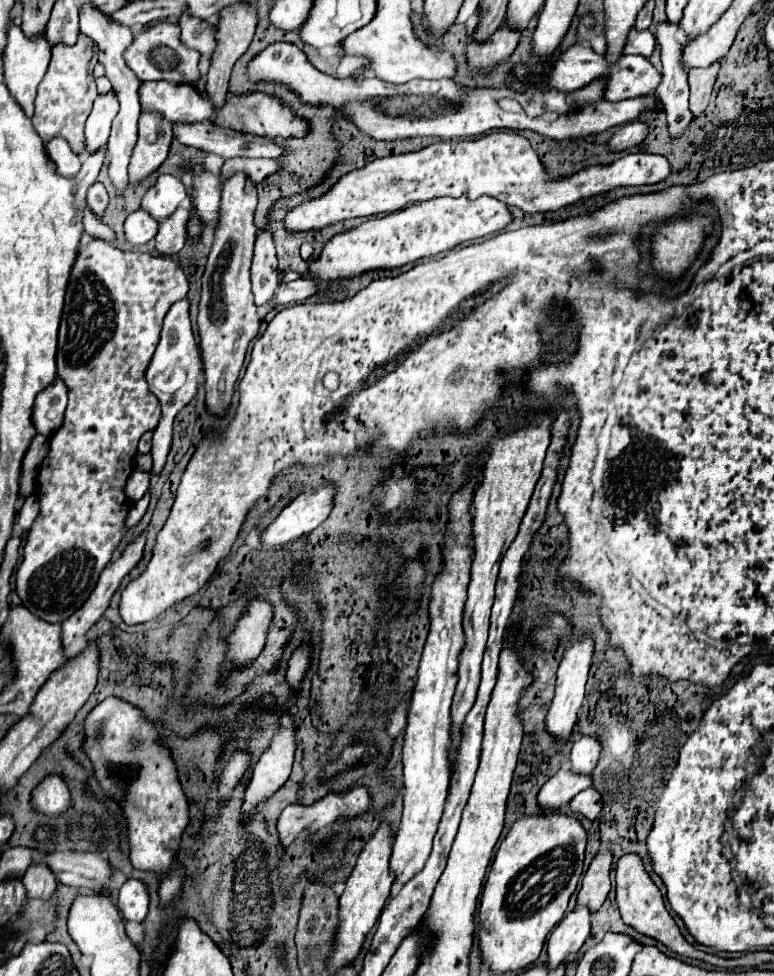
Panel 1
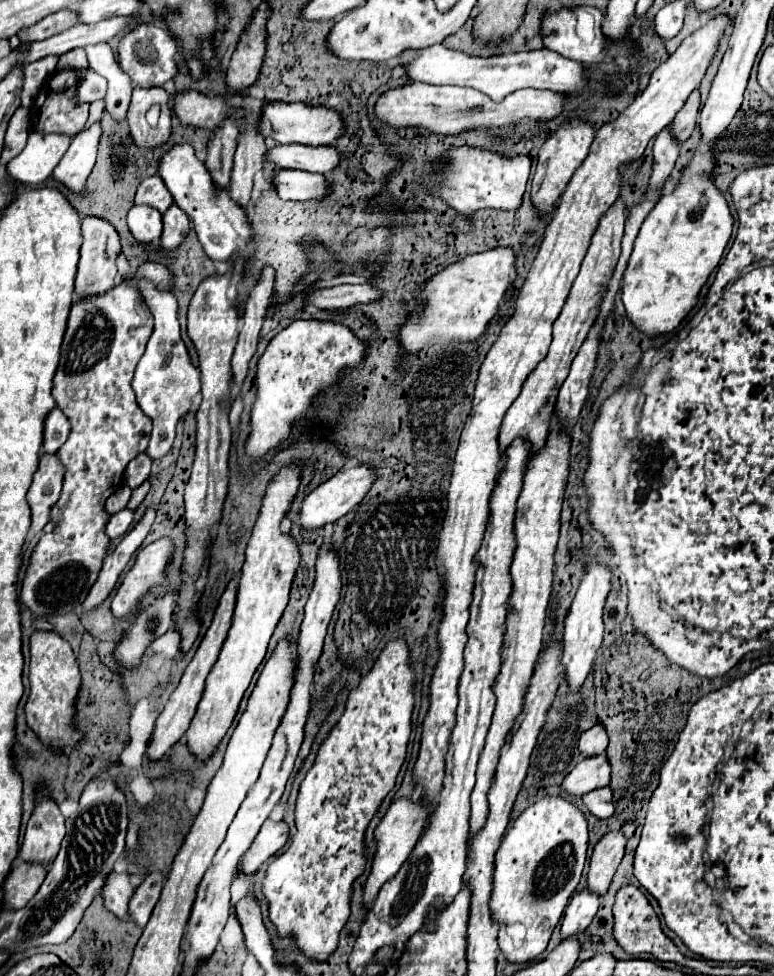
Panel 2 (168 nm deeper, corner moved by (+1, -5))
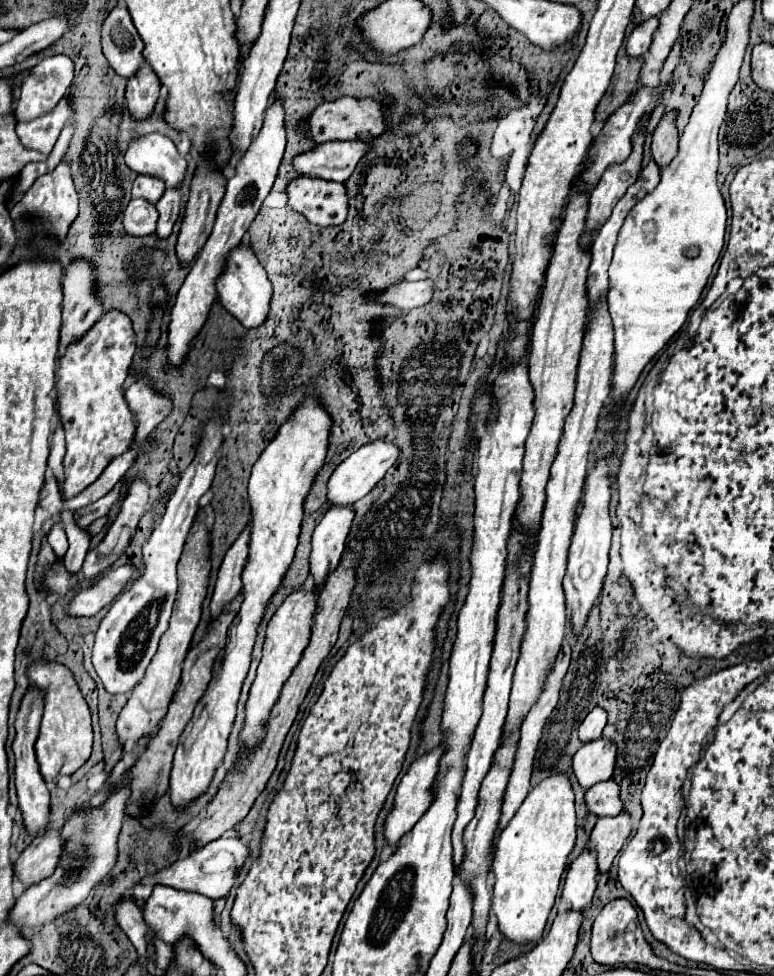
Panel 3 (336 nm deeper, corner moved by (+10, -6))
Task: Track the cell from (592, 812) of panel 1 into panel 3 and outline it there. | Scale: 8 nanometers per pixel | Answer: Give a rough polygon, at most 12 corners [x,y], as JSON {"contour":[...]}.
{"contour":[[613,779],[587,789],[587,809],[597,817],[623,811]]}

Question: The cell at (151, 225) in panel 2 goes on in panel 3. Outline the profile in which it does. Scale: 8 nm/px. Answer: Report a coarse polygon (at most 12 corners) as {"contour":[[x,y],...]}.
{"contour":[[133,199],[123,227],[133,237],[155,233],[157,209]]}

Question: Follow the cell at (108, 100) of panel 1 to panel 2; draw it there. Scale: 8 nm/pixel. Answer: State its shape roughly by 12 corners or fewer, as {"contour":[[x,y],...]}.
{"contour":[[100,124],[76,134],[52,172],[82,196],[96,162]]}

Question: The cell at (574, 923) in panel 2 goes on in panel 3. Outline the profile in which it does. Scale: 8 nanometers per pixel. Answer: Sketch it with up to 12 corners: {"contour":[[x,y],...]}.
{"contour":[[585,849],[571,861],[563,901],[585,911],[595,893],[597,863]]}

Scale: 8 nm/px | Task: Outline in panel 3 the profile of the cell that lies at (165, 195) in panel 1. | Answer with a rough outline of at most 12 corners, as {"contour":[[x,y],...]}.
{"contour":[[137,175],[133,199],[155,205],[165,193],[161,179]]}

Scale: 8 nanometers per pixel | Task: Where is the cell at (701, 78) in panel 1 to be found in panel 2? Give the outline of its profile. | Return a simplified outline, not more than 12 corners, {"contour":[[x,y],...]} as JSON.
{"contour":[[694,90],[670,124],[682,144],[696,128],[700,94]]}

